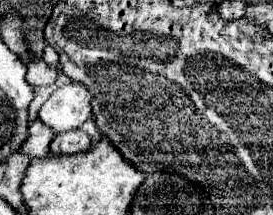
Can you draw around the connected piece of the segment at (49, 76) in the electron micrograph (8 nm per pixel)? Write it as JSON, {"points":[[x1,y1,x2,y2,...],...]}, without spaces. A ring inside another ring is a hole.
{"points":[[43,59,27,61,27,83,33,87,53,85,57,79,57,69,47,65]]}

